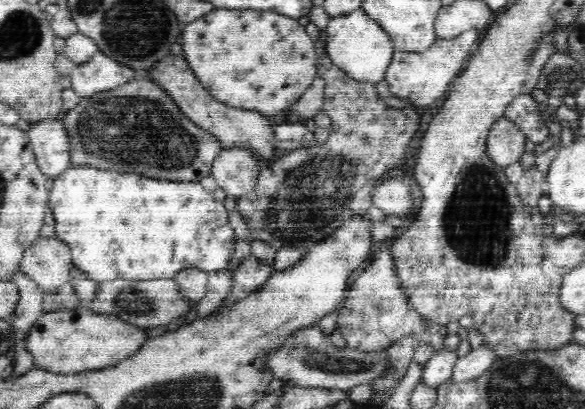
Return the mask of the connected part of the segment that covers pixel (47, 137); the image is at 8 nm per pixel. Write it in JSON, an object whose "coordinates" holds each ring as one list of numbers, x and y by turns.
{"coordinates":[[60,119,33,124,28,137,36,163,47,178,57,178,71,166,70,140]]}

